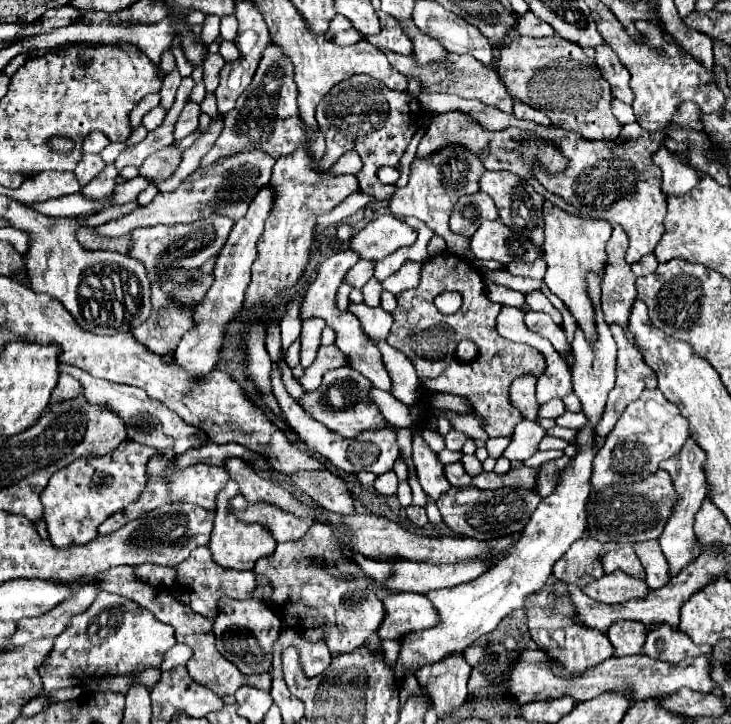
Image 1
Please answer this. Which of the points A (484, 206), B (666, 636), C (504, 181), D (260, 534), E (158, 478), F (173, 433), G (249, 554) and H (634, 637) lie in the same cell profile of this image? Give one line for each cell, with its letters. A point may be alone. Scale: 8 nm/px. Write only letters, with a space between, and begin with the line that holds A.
A
B
C
D G
E
F
H

